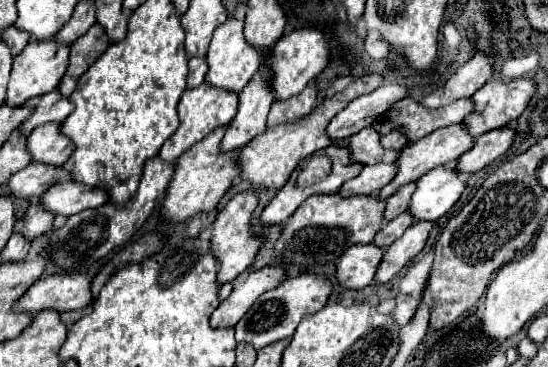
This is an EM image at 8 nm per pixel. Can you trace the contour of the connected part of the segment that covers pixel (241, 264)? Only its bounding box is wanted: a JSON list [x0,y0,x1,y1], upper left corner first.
[210,192,260,284]

